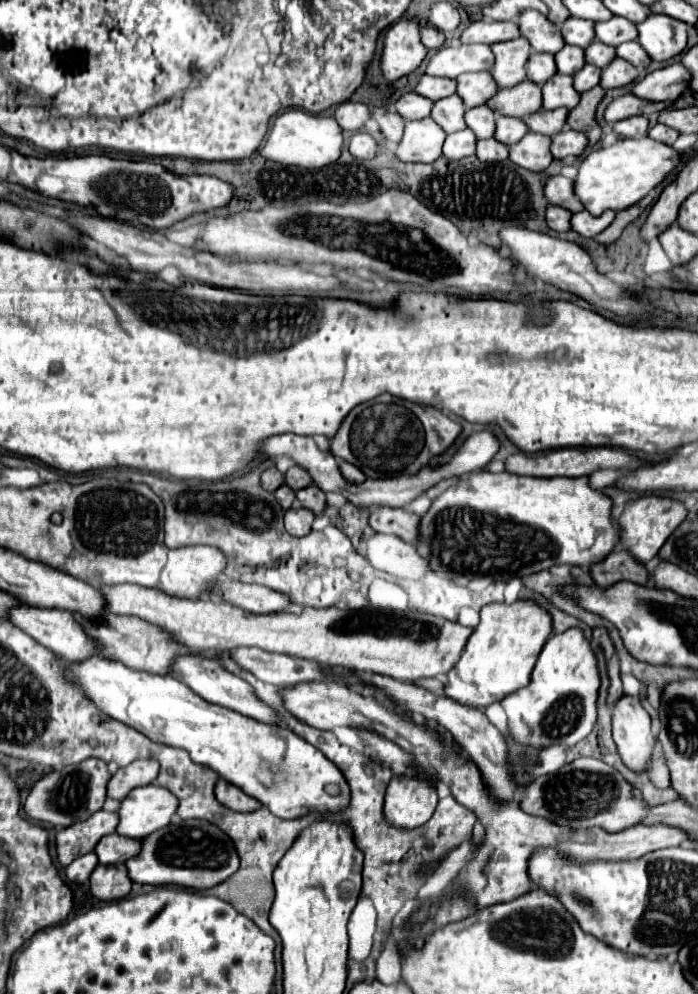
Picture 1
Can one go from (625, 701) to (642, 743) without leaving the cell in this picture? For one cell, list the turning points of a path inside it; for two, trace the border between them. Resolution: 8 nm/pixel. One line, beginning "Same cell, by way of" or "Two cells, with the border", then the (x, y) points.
Same cell, by way of (634, 722)

